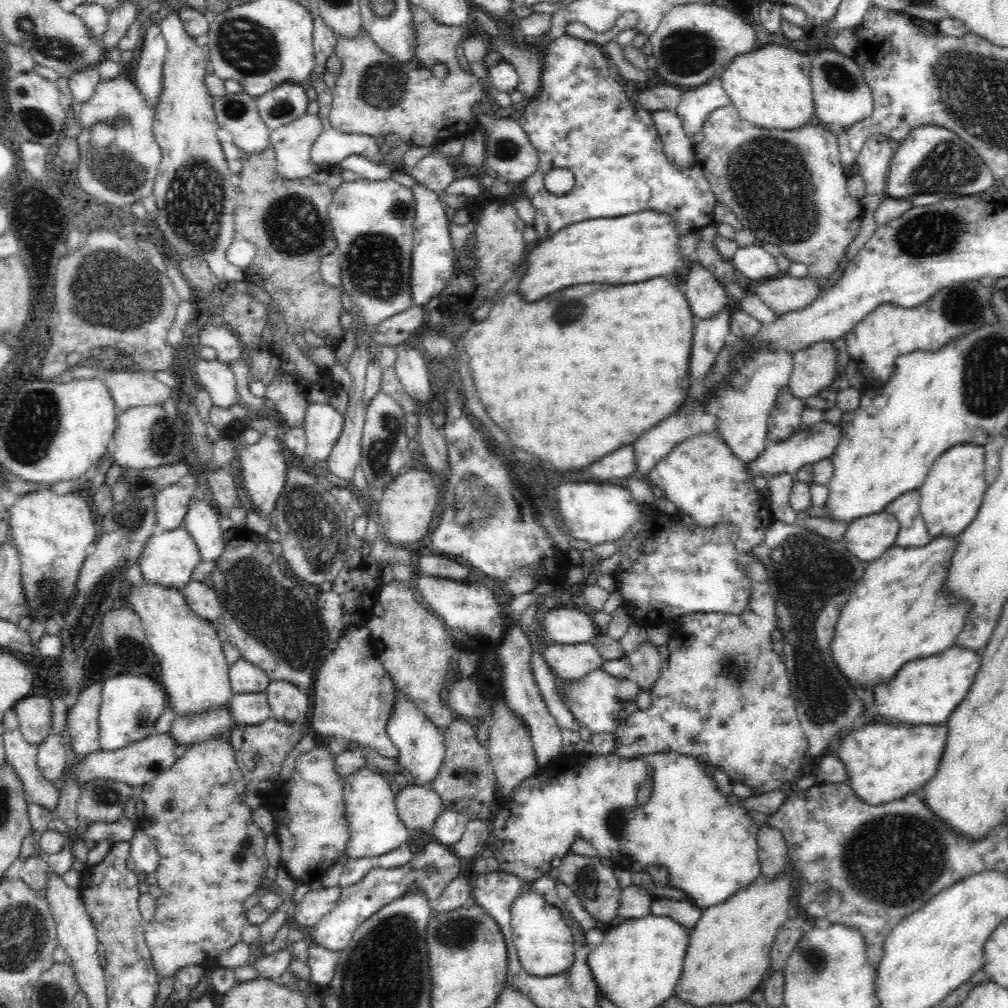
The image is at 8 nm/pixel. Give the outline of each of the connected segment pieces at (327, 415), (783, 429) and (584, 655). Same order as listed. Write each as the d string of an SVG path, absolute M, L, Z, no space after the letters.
M310 404L304 416L305 456L322 462L332 452L344 426L344 417L330 404Z
M788 386L780 389L767 420L767 438L778 442L790 438L803 425L800 420L805 400L794 396Z
M591 642L576 644L552 644L542 652L558 683L575 681L591 670L600 669L604 659Z

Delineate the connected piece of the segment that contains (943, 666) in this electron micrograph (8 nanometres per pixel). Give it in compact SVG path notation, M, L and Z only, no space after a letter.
M954 646L938 654L916 659L900 666L898 678L888 684L880 682L873 691L874 704L884 718L904 720L908 725L939 725L946 723L952 710L964 701L965 695L980 668L980 652Z

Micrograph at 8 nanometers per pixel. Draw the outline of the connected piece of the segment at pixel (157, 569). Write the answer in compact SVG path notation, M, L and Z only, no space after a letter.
M182 526L174 530L158 530L150 536L142 550L139 562L144 582L180 589L191 582L192 572L201 562L201 557L192 535Z

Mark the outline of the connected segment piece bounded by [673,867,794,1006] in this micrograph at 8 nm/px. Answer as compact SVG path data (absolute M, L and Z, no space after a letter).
M791 869L784 870L778 878L759 878L750 886L736 890L726 902L702 909L702 914L696 926L689 931L686 954L683 960L682 974L676 983L673 994L689 1002L693 1006L711 1006L710 1004L734 1004L752 996L752 993L762 987L770 967L770 950L776 938L776 933L788 917L794 914L790 898L794 892L794 879Z

